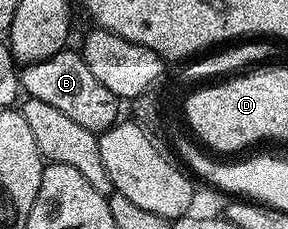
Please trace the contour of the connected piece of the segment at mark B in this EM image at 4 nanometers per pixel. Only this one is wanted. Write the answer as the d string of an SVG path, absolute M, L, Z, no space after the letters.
M64 50L28 63L28 68L19 72L19 82L22 91L30 99L46 102L48 106L61 110L61 114L73 118L73 122L78 122L79 125L98 134L112 122L120 119L121 104L117 97L93 76L80 53L71 51Z

